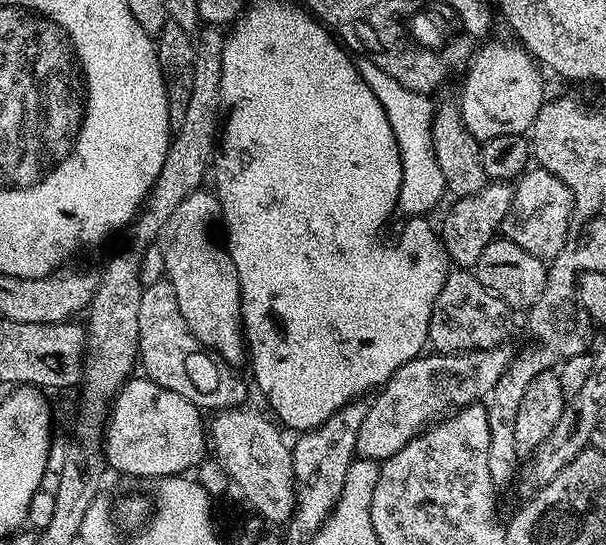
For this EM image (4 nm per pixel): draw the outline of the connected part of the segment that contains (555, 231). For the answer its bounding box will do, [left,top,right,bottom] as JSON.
[504,166,574,262]

